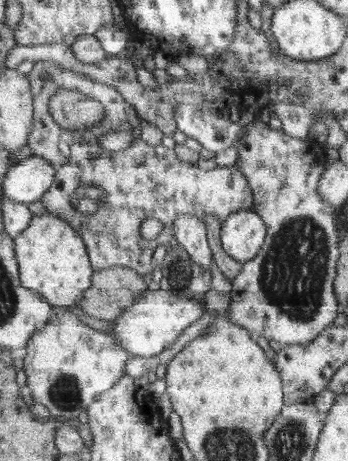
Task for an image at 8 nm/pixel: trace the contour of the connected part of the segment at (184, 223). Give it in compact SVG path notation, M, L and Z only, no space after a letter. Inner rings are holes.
M182 214L173 223L176 241L191 255L191 259L205 271L213 265L214 253L207 243L207 227L200 216Z

